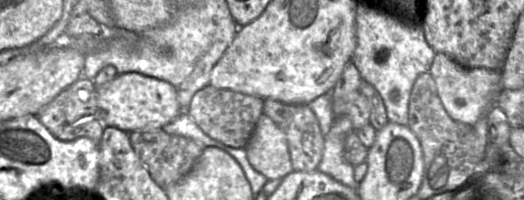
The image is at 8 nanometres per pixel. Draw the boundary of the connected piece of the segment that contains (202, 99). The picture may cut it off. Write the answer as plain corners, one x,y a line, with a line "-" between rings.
208,85
198,91
186,110
198,127
210,138
232,148
246,148
263,114
264,99

